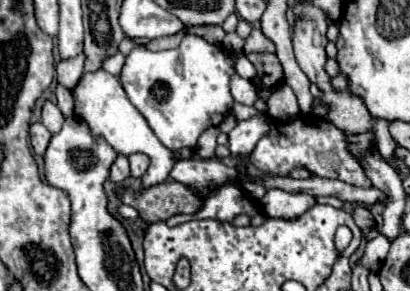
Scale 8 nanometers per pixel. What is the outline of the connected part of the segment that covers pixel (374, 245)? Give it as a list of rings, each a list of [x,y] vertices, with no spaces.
[[[376,236],[374,240],[370,240],[366,244],[366,250],[364,250],[364,266],[366,268],[380,268],[380,264],[384,264],[384,258],[390,250],[390,242],[386,236]]]

